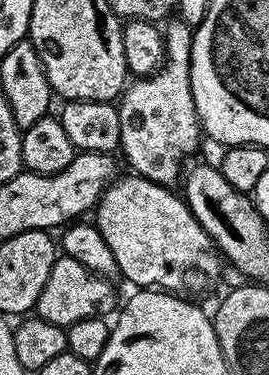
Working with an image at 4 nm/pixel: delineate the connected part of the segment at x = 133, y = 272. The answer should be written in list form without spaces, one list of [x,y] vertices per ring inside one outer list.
[[[140,176],[118,177],[110,182],[105,194],[95,207],[95,225],[97,231],[107,240],[111,253],[115,256],[115,264],[121,269],[120,277],[134,282],[137,288],[160,288],[166,294],[178,296],[197,296],[209,290],[217,282],[223,267],[223,255],[216,244],[203,232],[203,228],[189,211],[184,197],[170,187],[160,186]]]

